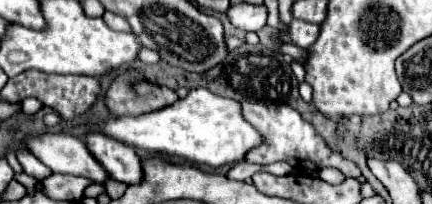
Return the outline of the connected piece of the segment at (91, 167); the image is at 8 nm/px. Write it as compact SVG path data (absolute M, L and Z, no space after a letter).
M40 133L28 135L24 139L28 151L38 157L52 173L70 173L92 179L94 183L104 183L106 171L100 163L90 157L84 141L68 133Z

